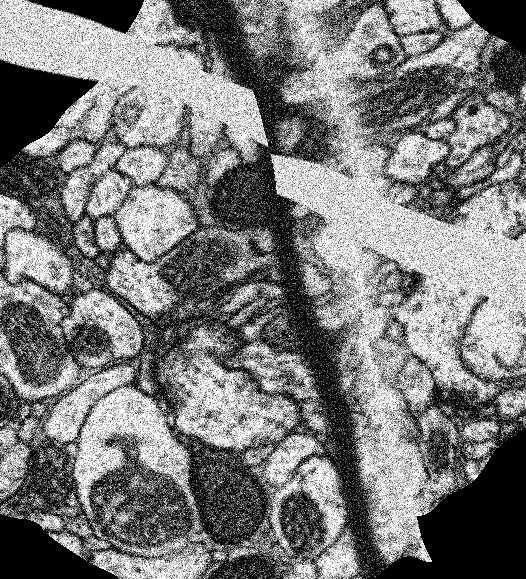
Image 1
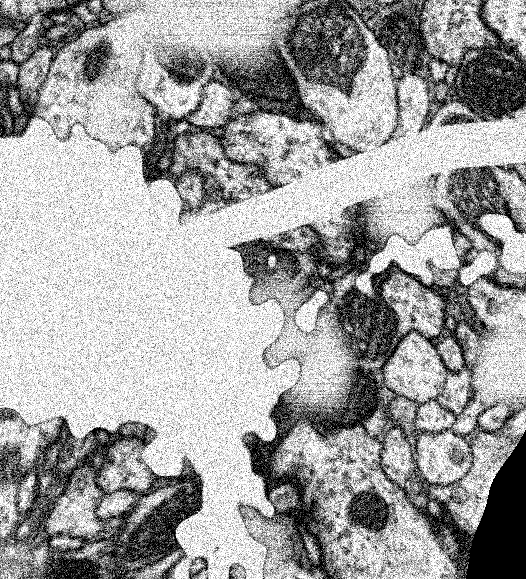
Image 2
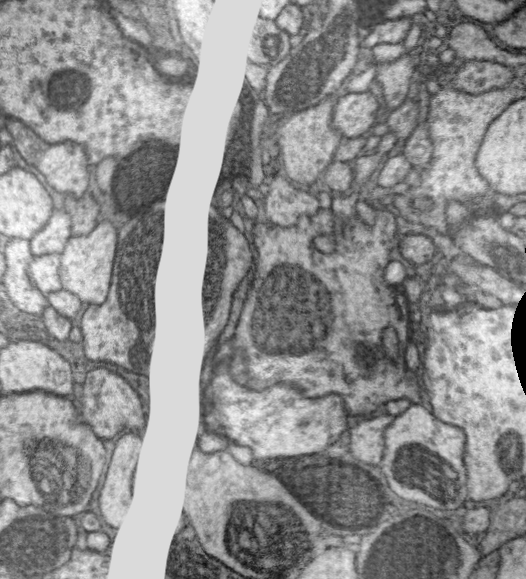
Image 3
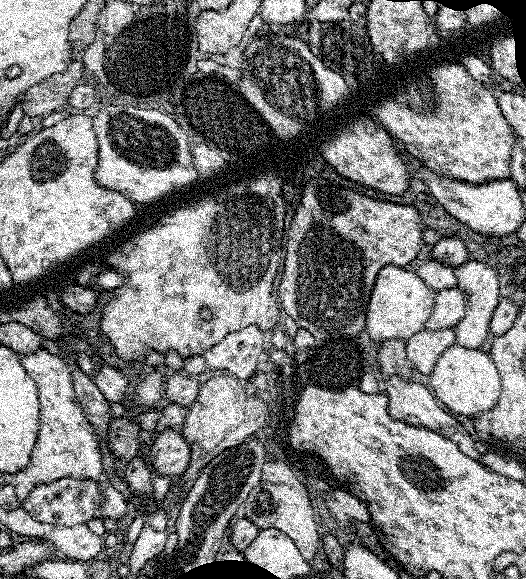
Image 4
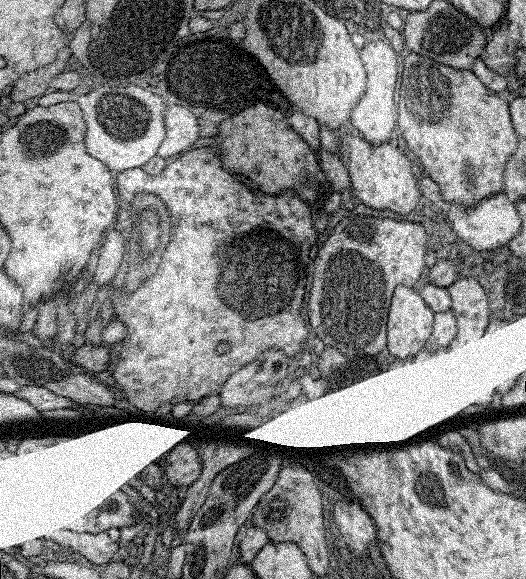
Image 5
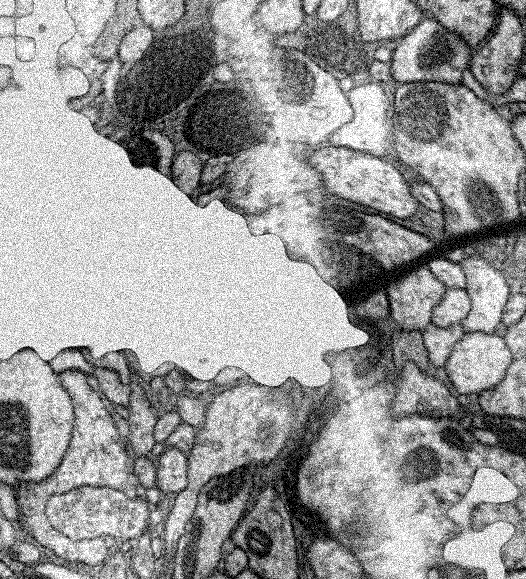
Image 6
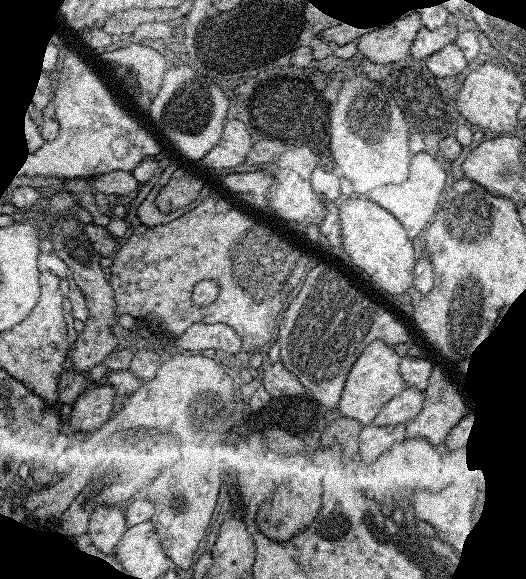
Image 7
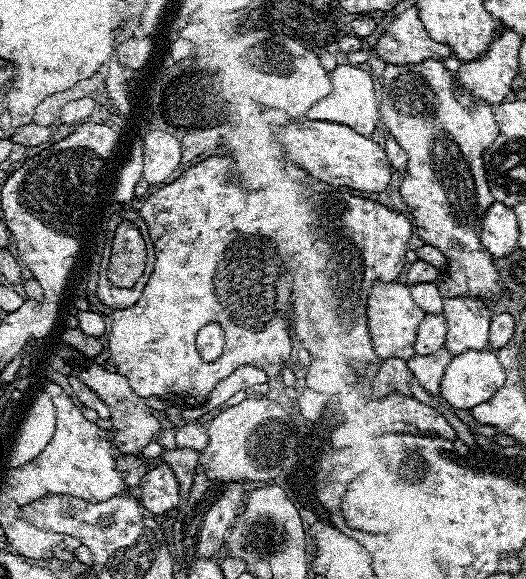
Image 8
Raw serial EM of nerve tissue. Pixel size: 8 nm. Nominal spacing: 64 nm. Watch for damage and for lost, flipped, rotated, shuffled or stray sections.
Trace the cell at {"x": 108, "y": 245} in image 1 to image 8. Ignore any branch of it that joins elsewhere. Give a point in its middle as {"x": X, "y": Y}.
{"x": 426, "y": 295}

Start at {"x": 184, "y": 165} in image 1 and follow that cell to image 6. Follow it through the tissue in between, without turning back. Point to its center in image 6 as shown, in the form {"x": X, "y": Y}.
{"x": 409, "y": 346}

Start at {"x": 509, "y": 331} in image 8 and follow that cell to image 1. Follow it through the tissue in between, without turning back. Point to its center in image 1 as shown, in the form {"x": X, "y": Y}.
{"x": 76, "y": 154}

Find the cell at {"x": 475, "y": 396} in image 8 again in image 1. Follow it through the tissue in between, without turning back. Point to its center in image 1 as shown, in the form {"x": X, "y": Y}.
{"x": 145, "y": 111}

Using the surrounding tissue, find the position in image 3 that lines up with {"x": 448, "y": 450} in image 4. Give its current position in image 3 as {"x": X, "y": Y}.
{"x": 40, "y": 122}

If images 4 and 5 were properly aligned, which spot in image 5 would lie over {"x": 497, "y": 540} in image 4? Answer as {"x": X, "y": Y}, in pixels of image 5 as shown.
{"x": 501, "y": 564}

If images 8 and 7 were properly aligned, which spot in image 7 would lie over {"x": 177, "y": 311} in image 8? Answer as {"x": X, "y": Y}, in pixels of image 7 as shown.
{"x": 190, "y": 252}

